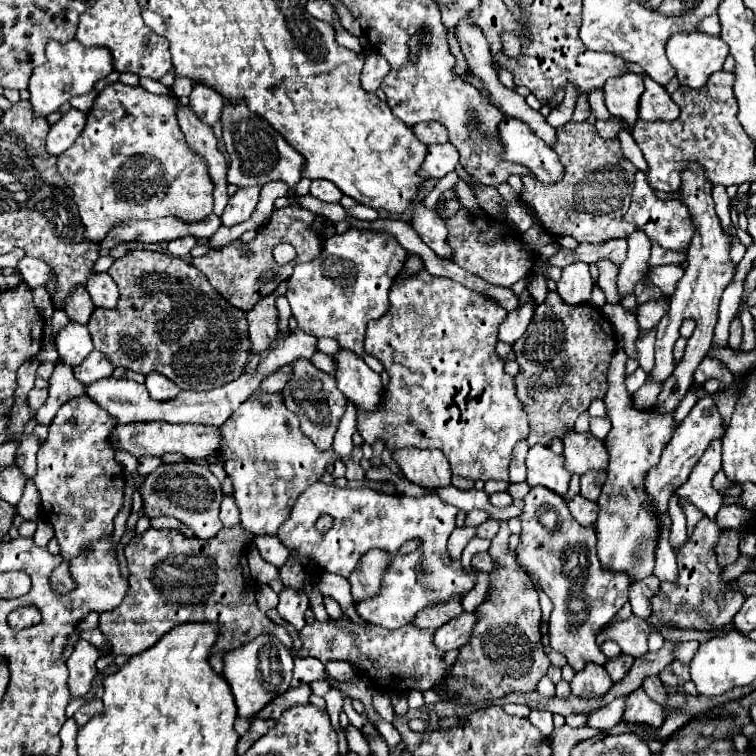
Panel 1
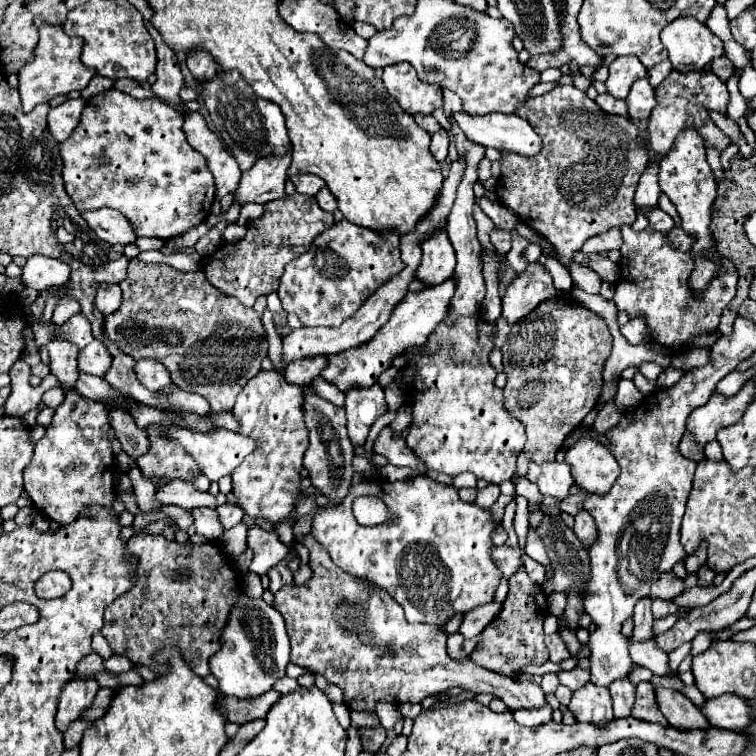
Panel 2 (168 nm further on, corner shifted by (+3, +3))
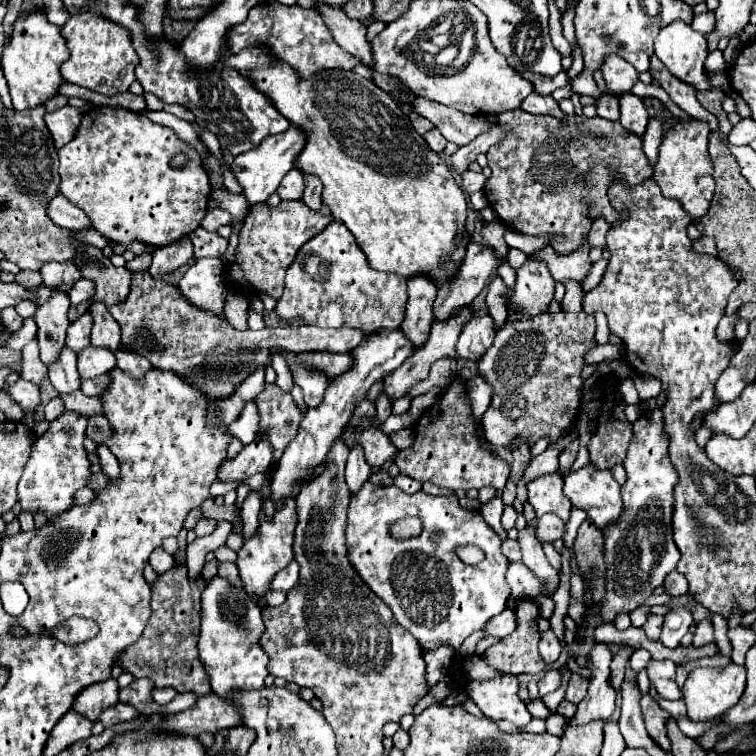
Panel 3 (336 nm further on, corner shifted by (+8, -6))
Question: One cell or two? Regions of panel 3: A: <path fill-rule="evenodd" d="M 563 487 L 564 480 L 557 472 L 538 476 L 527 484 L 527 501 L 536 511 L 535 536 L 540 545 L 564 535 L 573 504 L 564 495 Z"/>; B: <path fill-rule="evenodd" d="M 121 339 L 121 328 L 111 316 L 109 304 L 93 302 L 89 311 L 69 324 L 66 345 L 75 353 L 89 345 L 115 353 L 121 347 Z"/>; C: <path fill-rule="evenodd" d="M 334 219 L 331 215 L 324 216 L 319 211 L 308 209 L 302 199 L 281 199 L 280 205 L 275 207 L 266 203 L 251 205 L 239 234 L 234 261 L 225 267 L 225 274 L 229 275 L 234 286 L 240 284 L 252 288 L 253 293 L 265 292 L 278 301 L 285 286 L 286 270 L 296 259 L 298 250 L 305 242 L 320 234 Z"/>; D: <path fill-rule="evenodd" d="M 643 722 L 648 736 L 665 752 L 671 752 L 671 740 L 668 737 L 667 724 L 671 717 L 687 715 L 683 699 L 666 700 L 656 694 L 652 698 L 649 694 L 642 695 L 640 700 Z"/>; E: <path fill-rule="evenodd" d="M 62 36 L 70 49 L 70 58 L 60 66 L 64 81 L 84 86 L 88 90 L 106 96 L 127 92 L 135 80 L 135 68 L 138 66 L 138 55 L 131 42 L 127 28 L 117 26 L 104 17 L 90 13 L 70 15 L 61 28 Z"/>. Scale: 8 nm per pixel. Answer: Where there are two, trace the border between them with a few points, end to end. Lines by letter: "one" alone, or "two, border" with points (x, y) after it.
A: two, border (537, 517), (550, 512), (565, 523)
B: two, border (89, 310), (93, 319), (89, 335), (90, 344)
C: one
D: two, border (652, 699), (662, 708), (671, 716)
E: one

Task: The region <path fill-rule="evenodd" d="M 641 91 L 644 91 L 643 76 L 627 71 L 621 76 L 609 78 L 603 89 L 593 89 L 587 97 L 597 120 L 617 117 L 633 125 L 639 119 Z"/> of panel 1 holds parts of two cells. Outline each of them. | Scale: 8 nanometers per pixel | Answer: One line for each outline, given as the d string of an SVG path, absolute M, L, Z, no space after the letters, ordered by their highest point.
M627 71L621 76L609 78L603 90L610 114L630 125L638 121L638 105L641 91L644 91L643 76Z
M602 88L593 89L587 97L589 98L590 108L597 120L610 120L610 118L614 118L614 115L610 114L606 108L604 90Z

